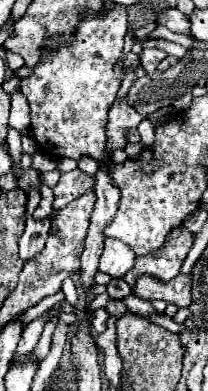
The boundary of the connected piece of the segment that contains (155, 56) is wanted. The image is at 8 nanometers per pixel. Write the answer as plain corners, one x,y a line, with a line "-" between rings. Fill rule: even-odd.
144,49
144,51
142,51
142,57
140,57
140,63
142,63
142,67
146,69
146,73
152,75
152,73
156,71
158,63
160,63
164,57
166,57
166,53
160,51
160,49

